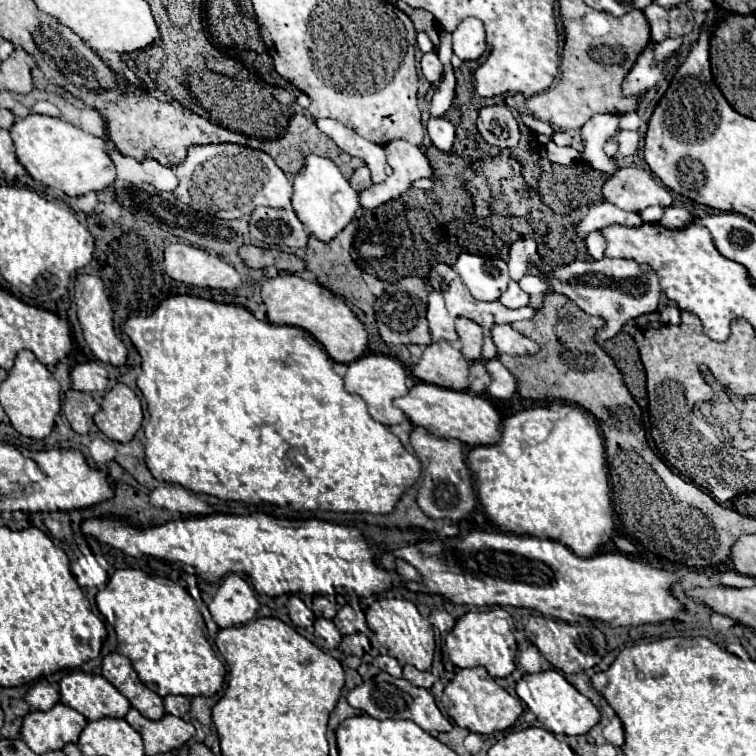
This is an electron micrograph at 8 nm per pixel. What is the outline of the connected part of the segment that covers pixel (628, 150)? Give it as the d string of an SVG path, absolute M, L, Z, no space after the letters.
M619 131L617 143L619 143L619 155L621 157L635 155L637 153L637 143L639 143L639 135L637 135L637 131Z

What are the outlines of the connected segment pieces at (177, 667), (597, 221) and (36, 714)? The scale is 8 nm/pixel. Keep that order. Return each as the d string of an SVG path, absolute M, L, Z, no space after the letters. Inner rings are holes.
M119 569L109 579L107 587L97 593L97 609L105 617L106 623L109 623L117 633L119 639L117 651L131 659L139 679L157 695L165 697L173 693L185 697L195 697L195 695L211 697L223 687L225 667L217 659L209 641L205 639L205 633L201 629L203 617L195 605L195 599L181 585L173 583L167 577L149 575L141 569Z
M603 201L595 207L591 207L591 211L579 221L577 225L577 235L579 239L587 239L587 235L595 229L601 229L605 225L613 225L613 223L619 223L619 225L627 225L627 227L637 227L643 223L641 215L639 213L633 213L633 211L623 211L619 209L617 205L609 203L609 201Z
M57 703L49 711L31 711L23 719L21 737L35 753L63 749L67 743L77 743L87 719L75 709Z

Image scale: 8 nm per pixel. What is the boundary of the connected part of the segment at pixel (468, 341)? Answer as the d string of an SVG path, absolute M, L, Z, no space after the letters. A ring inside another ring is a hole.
M457 317L455 319L455 329L461 339L461 353L467 361L477 361L481 359L481 347L483 347L483 327L479 327L475 321Z

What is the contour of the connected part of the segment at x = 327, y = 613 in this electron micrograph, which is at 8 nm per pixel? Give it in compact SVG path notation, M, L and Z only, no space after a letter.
M317 596L314 598L312 611L316 617L325 617L327 619L333 619L339 606L328 600L326 596Z

